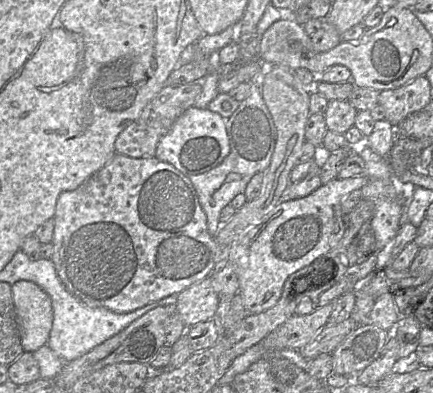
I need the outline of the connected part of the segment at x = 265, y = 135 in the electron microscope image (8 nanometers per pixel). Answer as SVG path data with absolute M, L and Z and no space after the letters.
M210 72L201 81L202 90L194 106L207 108L226 120L230 152L215 168L198 175L188 176L194 186L202 209L207 217L207 228L216 236L221 210L238 194L244 193L250 179L259 172L265 172L272 158L276 143L276 129L271 114L263 100L258 81L253 81L249 96L239 102L228 93L219 93L219 73Z

